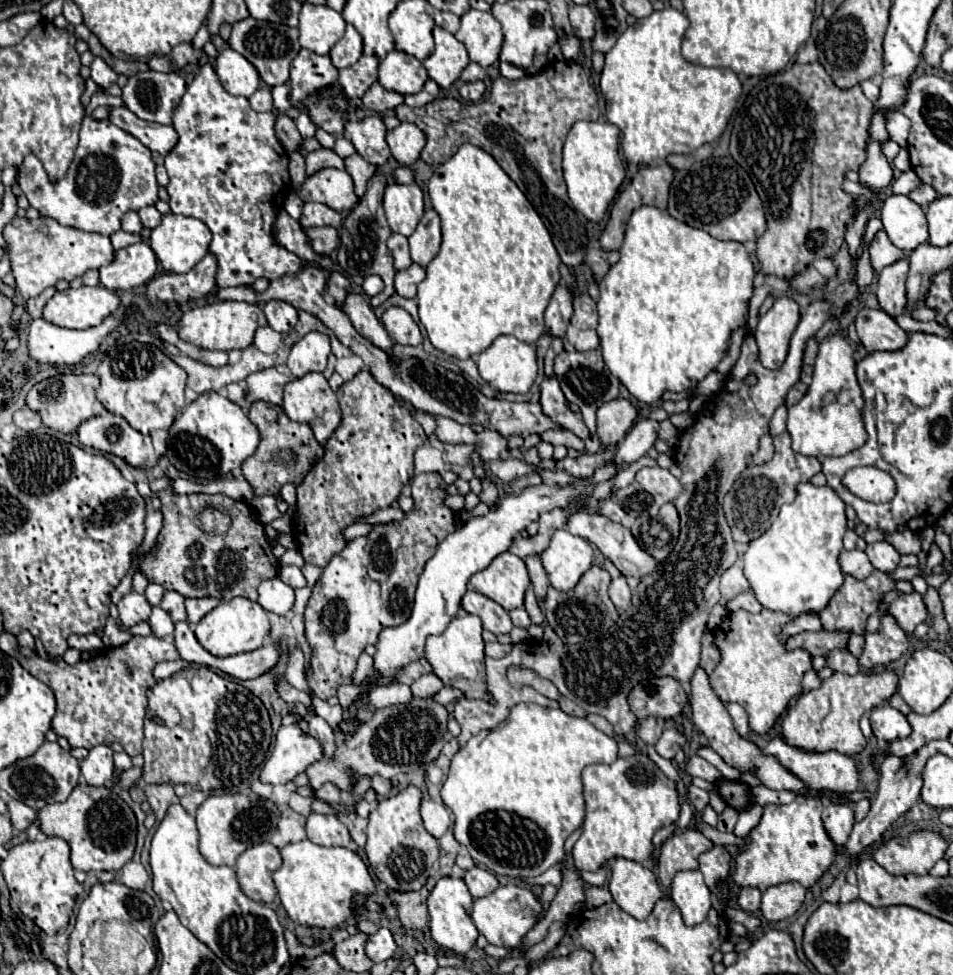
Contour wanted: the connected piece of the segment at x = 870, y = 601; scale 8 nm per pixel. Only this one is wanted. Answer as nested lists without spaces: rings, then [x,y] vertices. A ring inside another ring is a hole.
[[[873,570],[873,574],[865,580],[855,580],[853,576],[845,576],[841,590],[837,590],[837,594],[831,598],[829,606],[821,612],[823,630],[847,630],[847,632],[863,634],[867,618],[877,610],[883,594],[887,594],[893,588],[895,588],[895,582],[881,570]]]

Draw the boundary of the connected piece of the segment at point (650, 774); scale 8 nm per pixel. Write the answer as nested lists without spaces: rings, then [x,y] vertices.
[[[637,752],[631,758],[617,758],[613,764],[587,766],[581,782],[585,822],[573,846],[573,860],[579,870],[595,872],[617,856],[645,862],[653,856],[653,832],[679,818],[681,806],[673,782],[645,754]]]

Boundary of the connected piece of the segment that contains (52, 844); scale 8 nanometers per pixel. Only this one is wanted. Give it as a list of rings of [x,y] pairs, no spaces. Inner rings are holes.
[[[47,838],[43,842],[23,842],[13,846],[1,864],[1,872],[11,896],[17,896],[19,900],[19,910],[45,930],[45,934],[53,936],[69,924],[77,892],[83,892],[83,886],[73,876],[69,846],[63,838]]]

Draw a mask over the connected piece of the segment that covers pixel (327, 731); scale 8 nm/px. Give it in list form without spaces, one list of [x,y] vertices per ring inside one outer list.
[[[313,716],[309,720],[309,734],[313,738],[317,738],[321,742],[321,746],[325,746],[325,758],[333,758],[333,754],[337,750],[337,742],[333,742],[333,730],[329,728],[329,724],[323,718]]]

